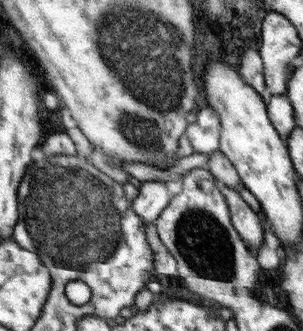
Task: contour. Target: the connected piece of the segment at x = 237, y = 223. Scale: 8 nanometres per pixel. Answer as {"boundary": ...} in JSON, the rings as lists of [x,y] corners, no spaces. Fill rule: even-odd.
{"boundary":[[[219,182],[219,186],[231,209],[232,224],[236,227],[236,231],[245,237],[246,243],[254,248],[254,251],[258,250],[264,241],[262,220],[258,213],[239,196],[238,190],[233,190],[223,183]]]}

